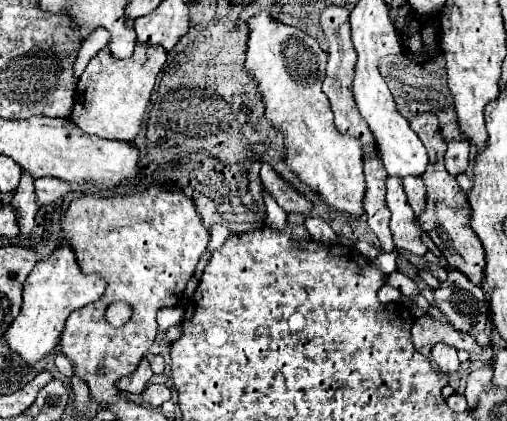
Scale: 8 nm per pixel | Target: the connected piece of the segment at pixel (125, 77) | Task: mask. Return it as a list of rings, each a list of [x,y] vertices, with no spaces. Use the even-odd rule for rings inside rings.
[[[136,48],[134,54],[126,60],[112,60],[108,52],[100,50],[90,60],[76,86],[74,108],[70,114],[72,122],[86,134],[132,142],[140,132],[156,76],[164,62],[166,62],[166,52],[160,52],[160,48],[154,50]]]

